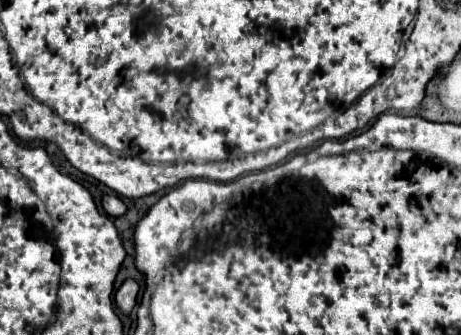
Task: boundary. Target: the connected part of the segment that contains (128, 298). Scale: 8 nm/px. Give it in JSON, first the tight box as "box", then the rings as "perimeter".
{"box":[115,279,139,313],"perimeter":[[[125,279],[125,283],[117,289],[115,293],[115,301],[117,301],[117,307],[123,311],[123,313],[131,313],[131,309],[135,307],[137,303],[137,293],[139,293],[139,283],[135,279]]]}

